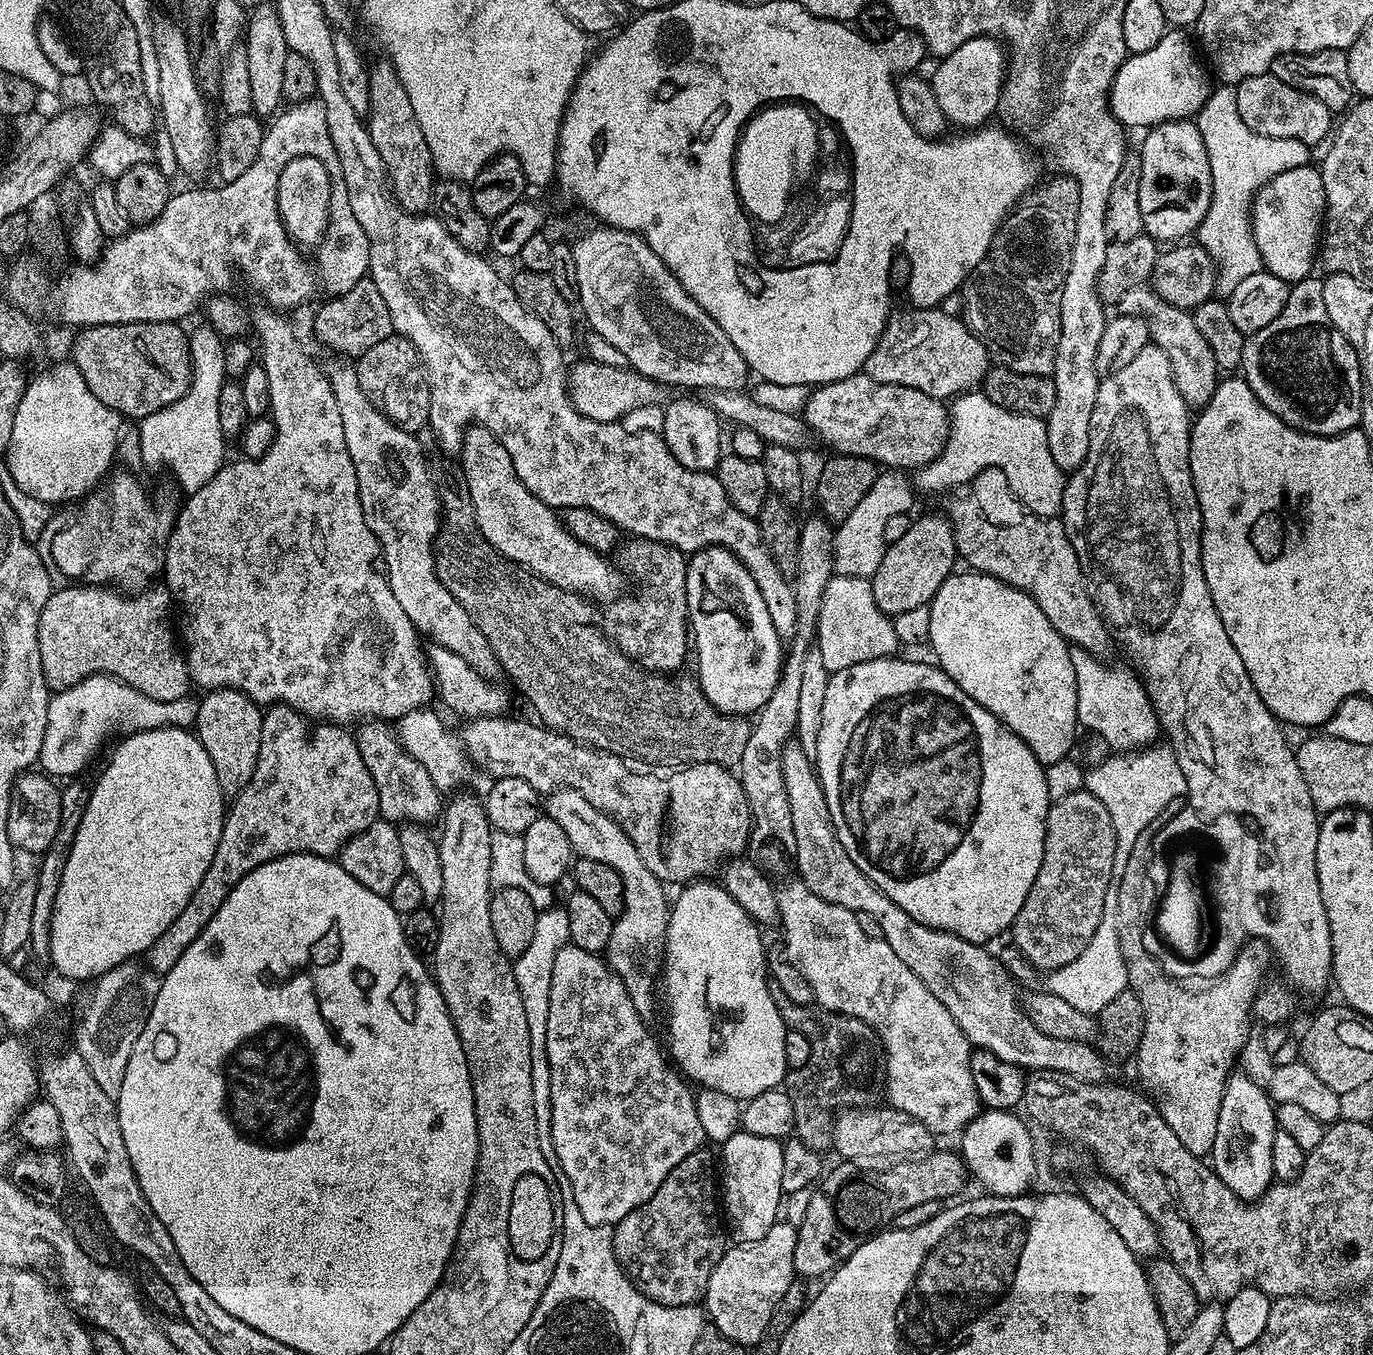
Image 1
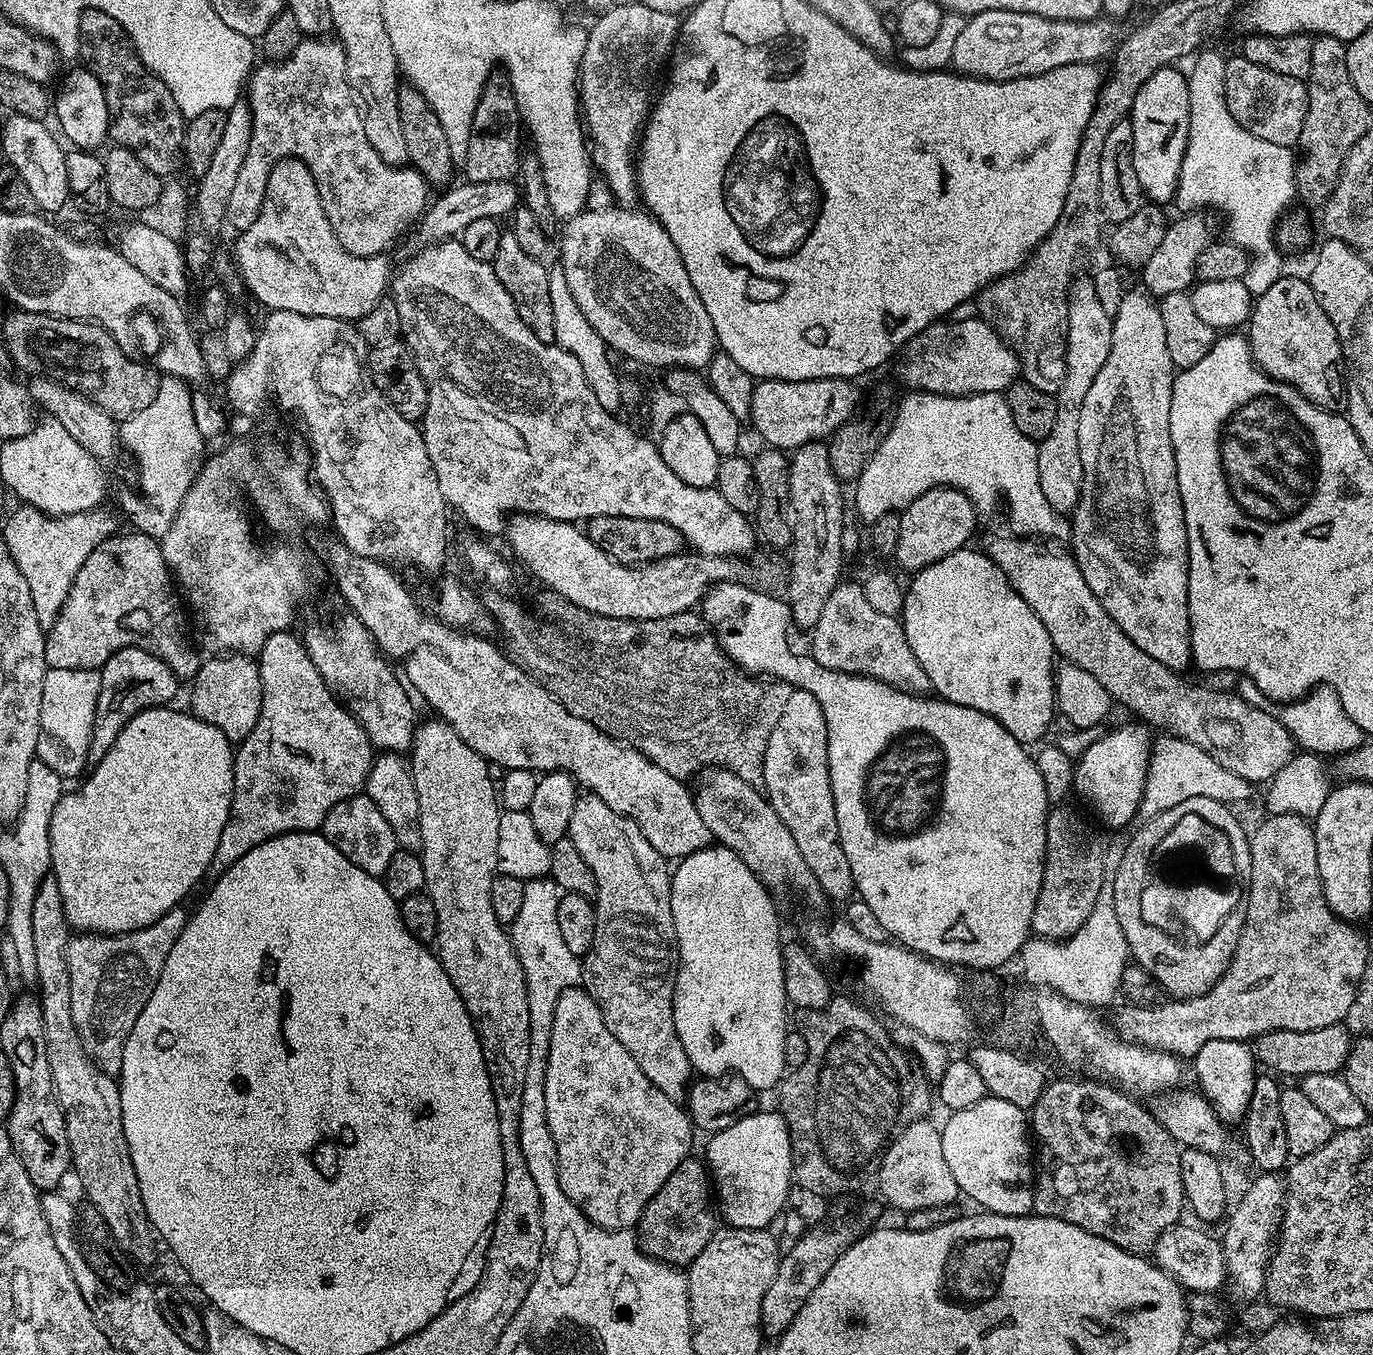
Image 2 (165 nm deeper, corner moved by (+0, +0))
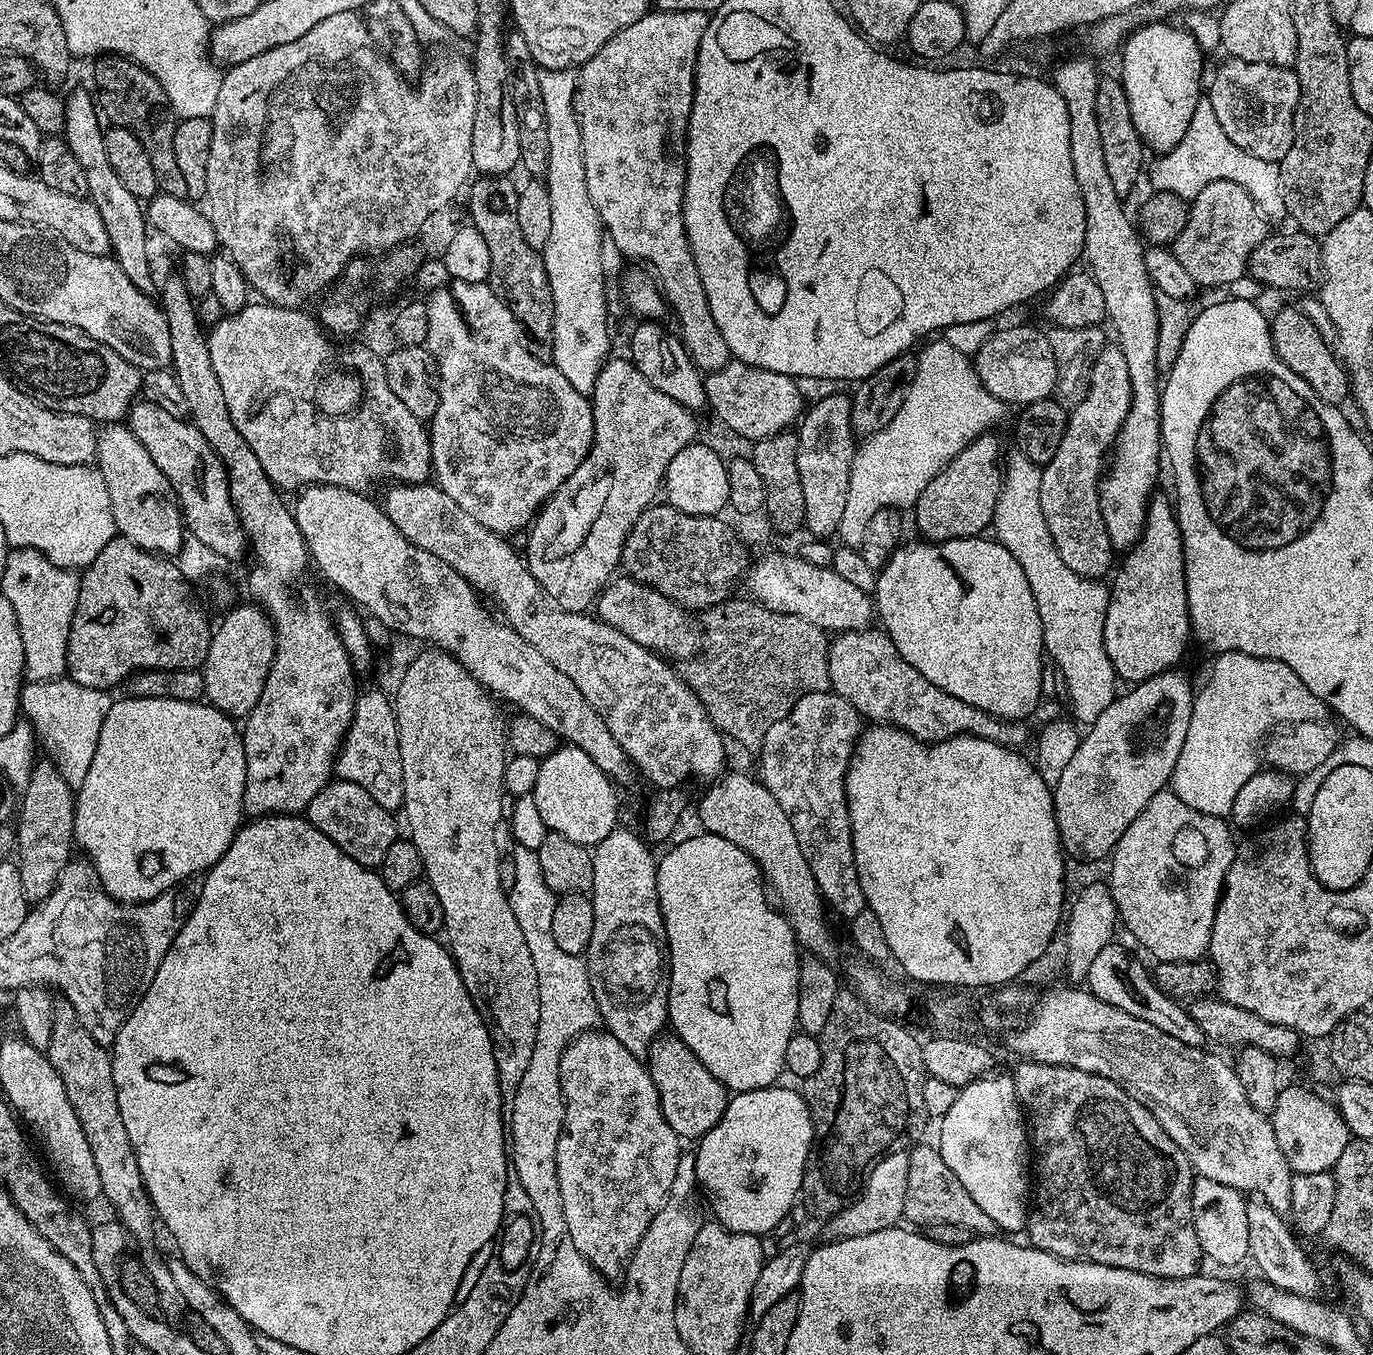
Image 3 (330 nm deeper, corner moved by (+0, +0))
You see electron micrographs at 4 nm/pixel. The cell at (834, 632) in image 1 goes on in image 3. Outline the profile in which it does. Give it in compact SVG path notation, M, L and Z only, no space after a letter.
M869 626L859 632L841 632L829 643L830 688L836 695L855 706L861 717L890 724L901 733L936 744L955 736L977 736L1003 744L1013 750L1023 749L1028 740L1028 724L1018 720L999 720L980 708L946 694L934 682L922 678L894 646L888 633Z

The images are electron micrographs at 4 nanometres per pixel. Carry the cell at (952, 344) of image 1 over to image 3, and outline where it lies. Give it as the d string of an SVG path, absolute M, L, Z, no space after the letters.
M1020 324L1017 328L1001 327L986 341L975 354L974 367L978 378L994 398L998 398L1005 406L1023 406L1039 400L1049 399L1056 390L1056 359L1047 335L1043 331L1031 328L1028 324Z

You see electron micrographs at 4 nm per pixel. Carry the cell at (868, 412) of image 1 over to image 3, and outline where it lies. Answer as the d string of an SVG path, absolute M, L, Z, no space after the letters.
M733 359L719 372L704 376L707 407L716 411L716 416L732 432L755 442L791 429L801 419L800 388L795 379L774 370L762 370L738 359Z

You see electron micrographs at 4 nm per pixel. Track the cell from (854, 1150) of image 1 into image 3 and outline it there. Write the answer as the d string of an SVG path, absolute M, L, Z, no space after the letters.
M917 1143L908 1152L903 1219L909 1220L907 1223L912 1226L953 1224L954 1226L966 1226L966 1230L970 1230L977 1237L997 1235L998 1229L994 1218L990 1218L990 1214L983 1212L978 1202L970 1198L970 1194L966 1194L966 1186L962 1186L958 1178L954 1178L954 1170L946 1166L939 1147L932 1145L931 1148L930 1145L924 1143Z

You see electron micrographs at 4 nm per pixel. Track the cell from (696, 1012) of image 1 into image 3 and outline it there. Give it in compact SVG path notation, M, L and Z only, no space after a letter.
M699 834L684 840L681 844L673 843L668 853L659 857L656 865L656 881L658 882L658 898L660 899L660 913L666 926L668 939L668 1024L671 1031L679 1036L690 1050L722 1082L725 1088L736 1094L746 1094L750 1090L771 1088L777 1083L781 1075L785 1075L784 1059L786 1058L786 1045L790 1038L796 1035L798 1025L798 970L800 969L801 949L796 943L796 931L784 913L777 910L770 903L769 893L766 891L764 873L752 861L750 854L746 854L734 842L726 842L726 838L711 834Z

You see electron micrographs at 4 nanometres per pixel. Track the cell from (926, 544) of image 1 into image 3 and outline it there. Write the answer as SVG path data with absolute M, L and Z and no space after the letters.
M985 434L968 444L958 455L942 469L936 477L922 490L914 505L916 528L925 540L957 540L967 536L978 536L989 531L998 506L1000 487L1004 484L1002 475L1002 456L1000 460L1000 440L996 434Z

